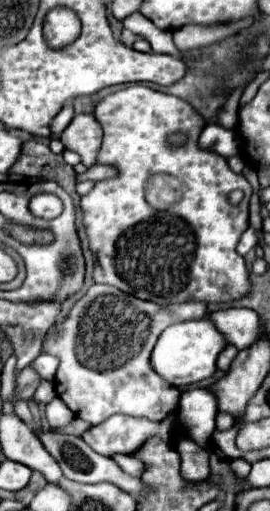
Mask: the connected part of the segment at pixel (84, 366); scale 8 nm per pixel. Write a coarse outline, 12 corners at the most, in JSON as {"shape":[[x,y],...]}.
{"shape":[[92,285],[42,343],[58,397],[92,423],[166,419],[180,389],[150,371],[166,327],[206,303]]}

